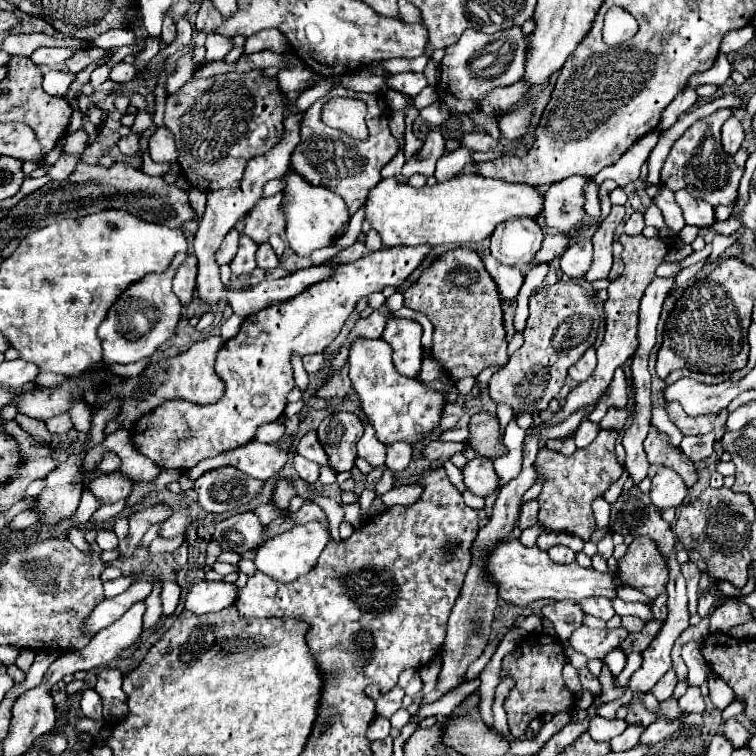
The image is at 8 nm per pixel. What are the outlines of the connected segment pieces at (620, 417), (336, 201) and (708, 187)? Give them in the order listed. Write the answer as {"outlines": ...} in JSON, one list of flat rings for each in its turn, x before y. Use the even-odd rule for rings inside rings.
{"outlines":[[[610,409,606,413,606,417,600,421,600,427,602,429,610,429,610,431,622,431,626,417,628,417,628,411,624,411,624,409]],[[290,169,282,179,284,179,284,189,282,189,284,205,280,209,282,209,284,221,286,221,288,245,300,257,310,257,310,253,314,249,328,247,334,243,338,229,350,219,346,203,336,193,330,193,326,187,308,185,308,181,304,181,304,177,296,175,294,169]],[[718,109,716,113,698,119,694,125,690,125,684,135,672,145,664,167,660,171,660,183,664,187,668,187,670,191,678,191,678,189,688,189,692,193,692,197,704,199,710,205,732,205,732,201,736,199,736,191,738,191,738,183,740,177,744,173,744,169,734,165,734,159,728,157,722,151,720,145,720,127,722,123,732,115,732,109],[704,143,714,143,716,145,716,163,714,163,714,155,708,153,710,157,704,155,704,159,700,159,702,155,702,145]]]}

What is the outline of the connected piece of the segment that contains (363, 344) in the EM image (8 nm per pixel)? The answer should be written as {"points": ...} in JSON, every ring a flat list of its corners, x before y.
{"points":[[356,339,350,349,350,381,360,397,362,411,376,431,378,441,390,445,394,441,418,441,422,435,432,431,442,415,446,401,444,393,422,385,418,379,400,375,392,363,392,349,384,339]]}

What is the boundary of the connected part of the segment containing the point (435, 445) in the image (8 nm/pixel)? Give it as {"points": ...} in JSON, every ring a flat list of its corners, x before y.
{"points":[[432,441,422,447,422,457,428,459,432,465,450,459,456,451,462,451,464,443,444,443,444,441]]}

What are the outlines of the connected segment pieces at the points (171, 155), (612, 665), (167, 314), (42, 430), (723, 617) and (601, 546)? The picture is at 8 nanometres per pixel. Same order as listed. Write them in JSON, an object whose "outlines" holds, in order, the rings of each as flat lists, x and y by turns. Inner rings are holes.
{"outlines":[[[156,127,154,133,148,139,148,151,152,161,166,163,166,161,176,161,176,145,174,137,166,127]],[[620,647,612,650,604,659,604,663,611,671,614,677,618,676,624,669,627,662,627,656]],[[178,253,168,265,164,273,150,273,148,277,142,277,140,281,132,283,124,293,120,293,118,301,108,311,106,319,98,327,98,337,102,341,104,349,104,363,136,363,146,357,150,357,176,329,180,321,180,299,172,293,172,277,180,263,186,259,186,253]],[[21,413,16,415,15,421,22,427,22,429,30,433,36,441,44,441,45,443,50,444,52,443,53,438,43,421,30,418]],[[726,602,720,605,713,614,716,617,710,617,712,633,726,633,730,627,744,624,752,619,750,608,741,602]],[[606,533,600,543,598,543,598,555,602,555,604,559,610,559,612,557,612,551,614,551,614,543,612,543,612,537,610,533]]]}

